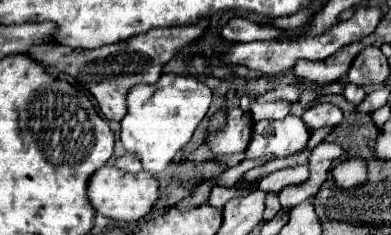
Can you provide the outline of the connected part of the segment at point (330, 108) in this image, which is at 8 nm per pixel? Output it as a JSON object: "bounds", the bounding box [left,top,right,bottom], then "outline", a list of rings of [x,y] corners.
{"bounds":[302,103,342,131],"outline":[[[316,103],[302,115],[302,119],[306,119],[306,127],[314,131],[324,125],[338,125],[342,121],[342,111],[332,103]]]}

